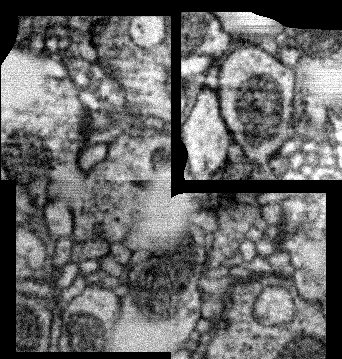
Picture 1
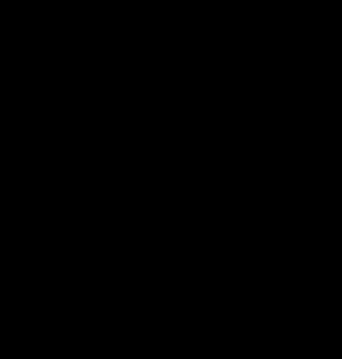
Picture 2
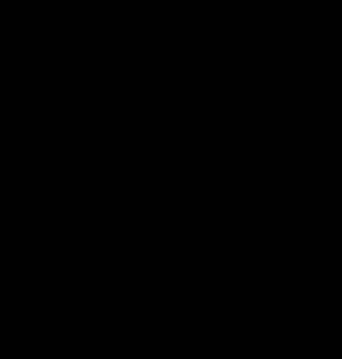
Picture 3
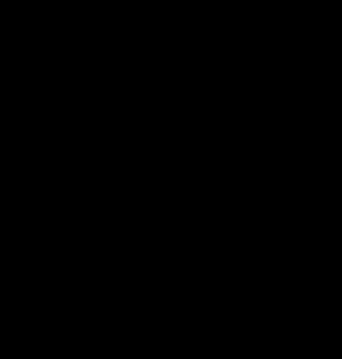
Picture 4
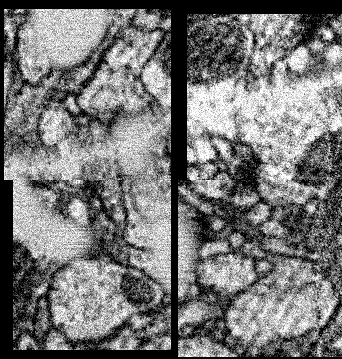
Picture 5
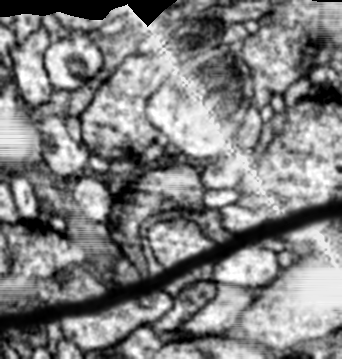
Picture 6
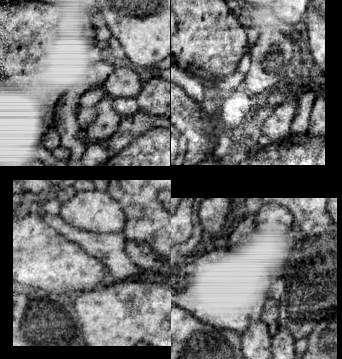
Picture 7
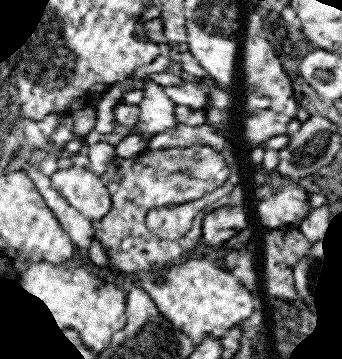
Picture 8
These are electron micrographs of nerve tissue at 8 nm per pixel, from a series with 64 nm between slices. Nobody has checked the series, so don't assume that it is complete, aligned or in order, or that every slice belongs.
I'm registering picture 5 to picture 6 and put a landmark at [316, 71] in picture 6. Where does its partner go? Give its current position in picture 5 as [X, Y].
[322, 42]

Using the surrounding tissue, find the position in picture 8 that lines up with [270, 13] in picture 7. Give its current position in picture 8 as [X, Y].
[329, 111]

